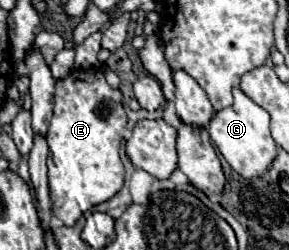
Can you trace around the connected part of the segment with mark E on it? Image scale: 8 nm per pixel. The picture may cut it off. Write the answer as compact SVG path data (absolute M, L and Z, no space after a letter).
M73 69L65 79L57 79L55 81L55 99L53 99L53 117L51 117L51 123L49 123L49 131L47 131L47 145L49 145L49 157L47 157L47 167L49 167L49 191L51 191L51 201L53 201L53 215L59 217L67 227L75 225L75 221L85 213L89 211L91 207L111 199L121 187L123 187L123 165L121 165L121 159L119 159L119 147L121 147L121 139L123 139L123 129L127 125L127 115L125 115L125 109L123 109L123 103L121 103L121 91L119 89L113 89L107 81L105 81L105 75L103 71L83 71L83 69Z

